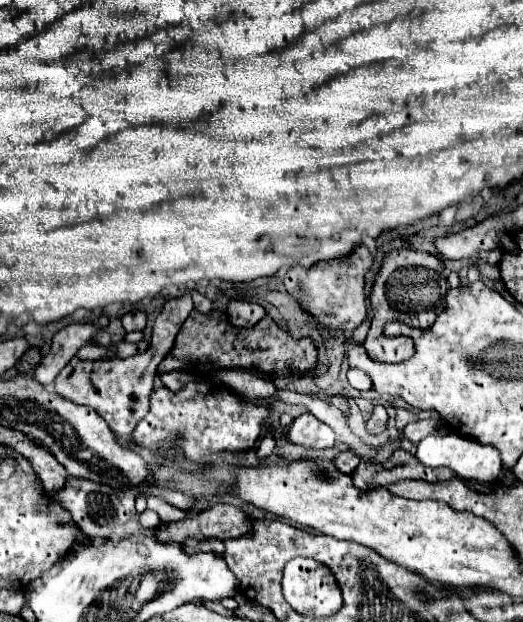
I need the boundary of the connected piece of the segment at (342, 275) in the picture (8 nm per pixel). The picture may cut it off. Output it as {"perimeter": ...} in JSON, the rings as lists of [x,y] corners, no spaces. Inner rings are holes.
{"perimeter":[[[357,247],[355,253],[347,259],[321,261],[311,269],[291,267],[285,275],[285,289],[299,305],[319,323],[329,329],[355,331],[367,319],[365,305],[365,275],[373,267],[373,255],[367,247]]]}

